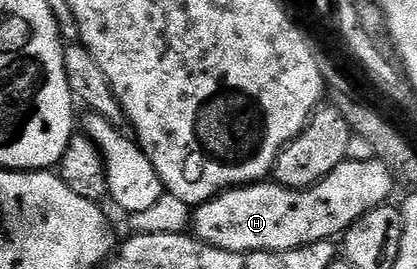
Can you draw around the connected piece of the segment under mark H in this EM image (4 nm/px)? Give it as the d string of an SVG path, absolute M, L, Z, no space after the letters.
M375 158L373 160L345 160L340 166L336 166L336 170L332 170L323 180L316 182L311 188L285 188L273 182L259 182L244 184L240 188L227 188L225 192L218 193L208 202L197 205L193 209L192 235L195 239L204 241L208 246L216 246L220 250L228 250L229 252L287 252L288 250L296 250L321 240L333 241L335 238L341 237L342 233L347 232L364 214L383 207L389 201L386 199L393 194L394 187L396 187L396 181L394 175L390 173L390 168L382 160Z

